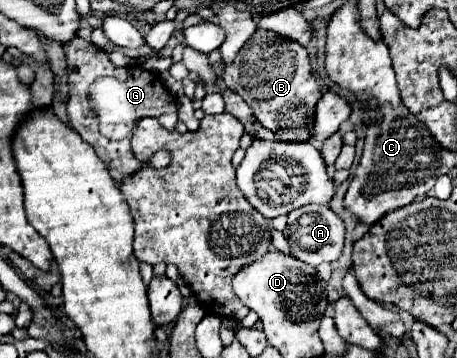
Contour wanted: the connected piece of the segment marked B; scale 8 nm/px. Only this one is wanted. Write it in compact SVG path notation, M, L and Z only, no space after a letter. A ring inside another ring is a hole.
M257 29L247 45L239 49L235 61L225 65L221 79L227 89L235 91L247 101L257 121L265 129L273 131L279 141L311 139L311 121L315 121L315 105L321 97L321 87L313 77L307 49L297 41L289 41L277 33ZM279 115L281 121L277 119Z

